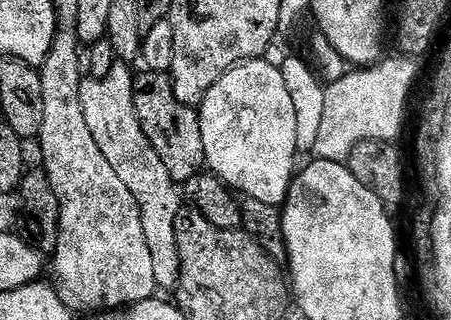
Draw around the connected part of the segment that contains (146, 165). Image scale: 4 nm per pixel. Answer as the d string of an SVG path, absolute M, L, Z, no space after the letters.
M116 64L102 79L86 77L81 84L79 100L83 104L87 128L91 128L95 144L99 144L99 152L107 156L107 164L115 168L119 180L127 184L127 192L135 196L135 204L143 220L143 236L147 236L147 249L151 251L151 261L155 267L157 285L162 291L172 291L181 278L175 220L183 208L183 194L167 168L163 168L159 152L151 148L151 140L147 140L141 130L133 99L135 74L129 70L132 69L128 65Z

